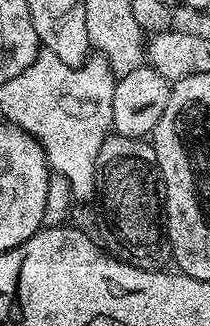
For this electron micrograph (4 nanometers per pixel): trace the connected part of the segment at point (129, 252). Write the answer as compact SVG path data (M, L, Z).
M110 134L97 153L95 199L99 203L99 235L97 239L108 253L137 269L164 270L172 262L171 245L165 238L165 196L163 176L159 173L157 153L146 138L134 139Z

